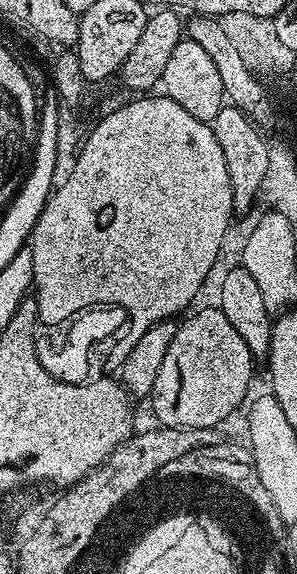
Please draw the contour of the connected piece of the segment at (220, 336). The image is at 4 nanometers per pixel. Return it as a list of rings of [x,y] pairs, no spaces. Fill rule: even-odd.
[[[221,308],[202,309],[199,313],[191,312],[185,322],[179,324],[176,339],[172,339],[172,347],[168,347],[168,355],[164,355],[164,363],[160,366],[160,375],[156,375],[154,390],[148,395],[148,401],[154,408],[154,417],[162,427],[196,427],[212,429],[221,426],[225,417],[230,417],[238,409],[242,400],[247,400],[246,392],[250,389],[250,380],[254,377],[256,358],[248,351],[248,343],[240,339],[240,331],[228,323]]]

